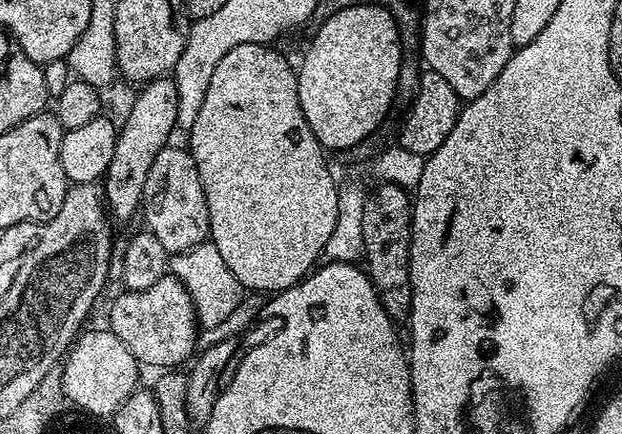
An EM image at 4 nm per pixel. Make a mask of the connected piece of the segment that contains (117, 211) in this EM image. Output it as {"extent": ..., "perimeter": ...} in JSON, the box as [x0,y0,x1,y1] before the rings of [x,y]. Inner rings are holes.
{"extent":[101,79,177,221],"perimeter":[[[174,79],[149,80],[135,96],[127,121],[118,129],[117,146],[113,150],[113,162],[101,187],[105,197],[105,207],[116,221],[127,220],[140,211],[145,190],[145,178],[149,178],[149,166],[157,158],[162,148],[168,147],[171,131],[176,131],[177,86]],[[116,216],[116,217],[115,217]]]}

